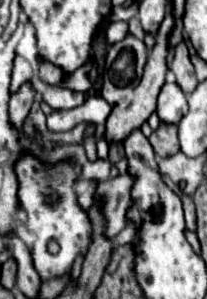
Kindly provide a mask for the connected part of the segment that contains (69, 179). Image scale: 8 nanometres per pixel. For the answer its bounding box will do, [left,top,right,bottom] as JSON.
[16,155,92,281]

